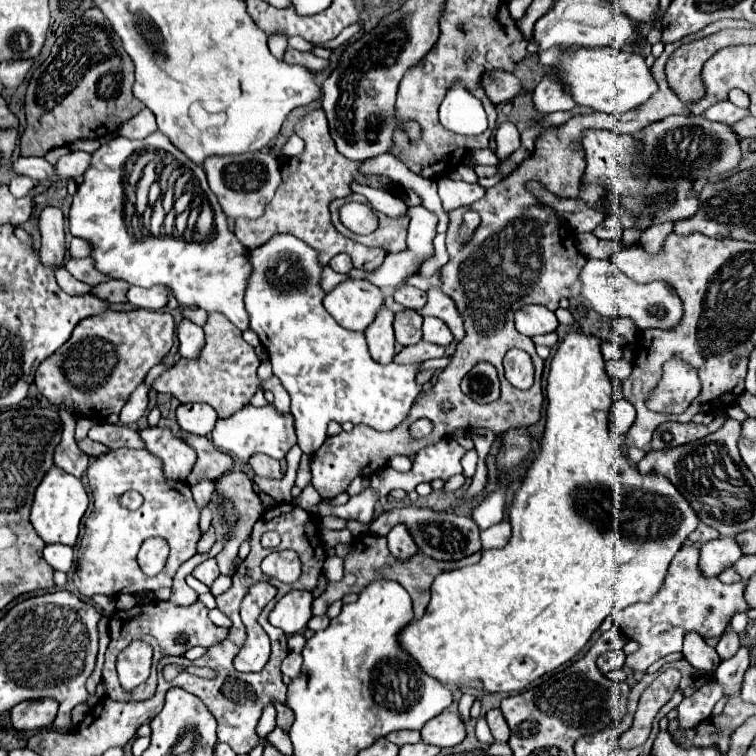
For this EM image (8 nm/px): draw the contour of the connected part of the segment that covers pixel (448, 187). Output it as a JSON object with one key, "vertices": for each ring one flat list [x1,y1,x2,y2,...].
{"vertices":[[444,177,438,179,438,195,442,201,442,209,448,213,452,209,478,201,484,195,484,187,480,187,478,183,452,181,450,177]]}

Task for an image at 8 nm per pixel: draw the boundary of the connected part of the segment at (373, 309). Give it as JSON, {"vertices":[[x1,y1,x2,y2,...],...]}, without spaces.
{"vertices":[[348,279,326,295,324,307,344,329,364,331,384,307,384,295,364,279]]}

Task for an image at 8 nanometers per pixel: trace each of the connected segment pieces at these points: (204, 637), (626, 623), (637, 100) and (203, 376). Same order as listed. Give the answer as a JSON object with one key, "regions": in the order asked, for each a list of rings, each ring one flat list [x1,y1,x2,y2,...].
{"regions":[[[146,601,140,603,132,609,126,611,116,611,110,617,110,645,106,651,106,663,104,663,104,683,108,685,108,697,114,701,144,701,150,699,156,691,156,679,148,679,144,685,136,687,134,691,124,691,118,683,118,675,116,675,116,657,118,653,128,647,132,641,146,641,152,645,154,649,154,665,152,665,152,673,156,675,156,661,164,655,184,655,190,647,194,645,202,645,202,647,212,647,220,641,226,639,228,629,214,625,208,619,208,609,196,601,188,607,176,607,168,601]],[[686,543,670,563,666,581,660,593,650,603,634,603,614,615,616,627,626,639,636,641,640,647,626,657,626,667,646,673,646,669,670,651,680,651,684,635,696,631,700,637,720,637,736,611,746,611,748,605,742,597,744,583,724,585,718,579,704,579,698,571,698,547]],[[600,47,600,49,576,49,566,55,566,49,548,49,540,55,540,63,546,71,552,67,560,69,560,79,566,83,574,101,580,105,590,105,596,111,606,111,612,115,626,113,642,103,658,89,652,71,646,67,644,57,632,51]],[[210,313,208,321,204,325,206,333,206,347,202,349,200,357,194,361,180,359,172,369,164,371,154,381,154,391,158,393,170,393,180,403,208,403,216,409,218,417,230,417,234,411,240,411,240,407,250,405,250,399,259,388,268,389,274,395,274,405,280,412,290,411,290,395,284,391,282,383,273,375,267,381,258,381,256,369,260,365,260,359,254,353,254,347,250,347,242,339,242,331,234,327,224,315]]]}

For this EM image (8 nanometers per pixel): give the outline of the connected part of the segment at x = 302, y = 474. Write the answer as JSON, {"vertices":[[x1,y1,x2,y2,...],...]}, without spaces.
{"vertices":[[302,455,300,465,298,465,298,475,296,475,296,485,304,489,310,485,310,455]]}

